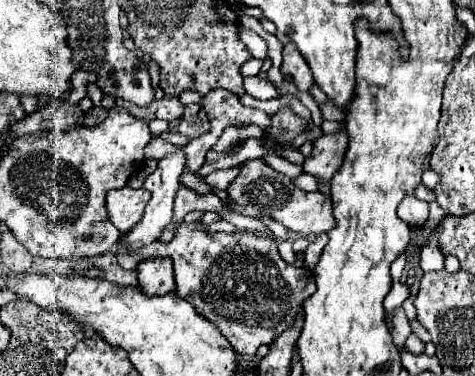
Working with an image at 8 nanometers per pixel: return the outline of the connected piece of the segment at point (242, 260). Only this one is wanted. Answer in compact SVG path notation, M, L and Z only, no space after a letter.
M202 222L182 224L170 244L156 240L156 242L140 248L138 252L128 252L118 242L112 248L112 252L116 254L118 264L124 270L136 270L142 260L152 258L152 256L172 258L174 276L176 276L176 294L180 298L184 298L186 302L190 302L200 316L210 320L232 342L236 352L254 356L260 344L270 346L284 330L288 330L288 326L292 326L298 310L302 308L304 298L308 298L316 290L314 274L310 270L300 270L296 266L286 264L278 254L276 240L272 240L268 236L256 236L252 232L236 232L236 234L216 232L216 234L210 234L202 226L204 226Z

